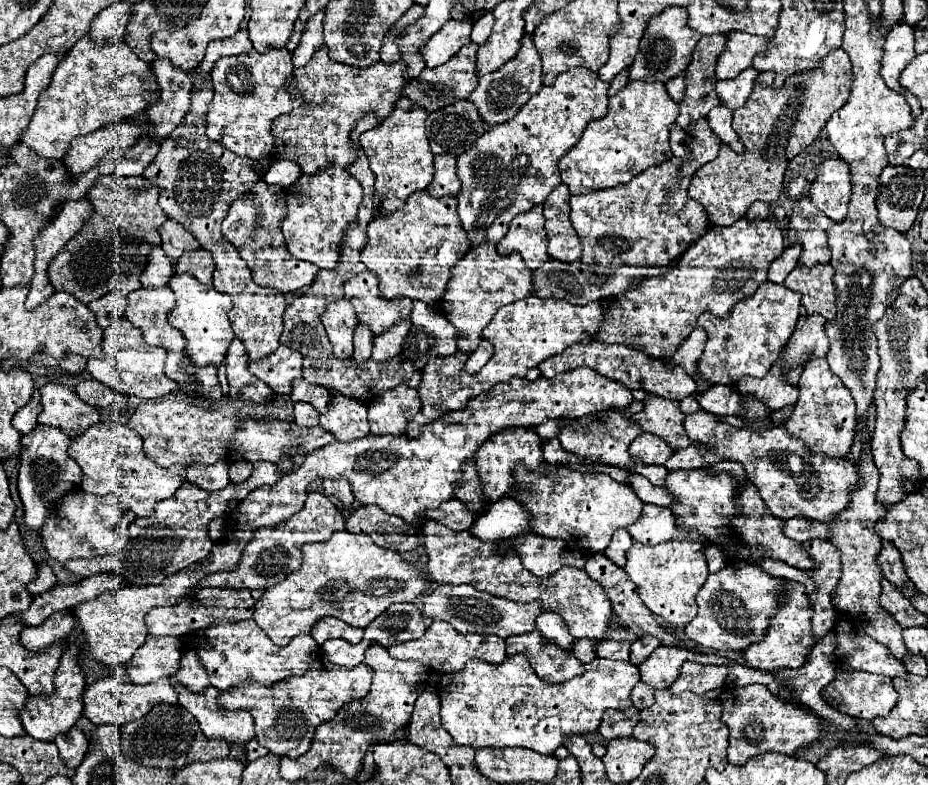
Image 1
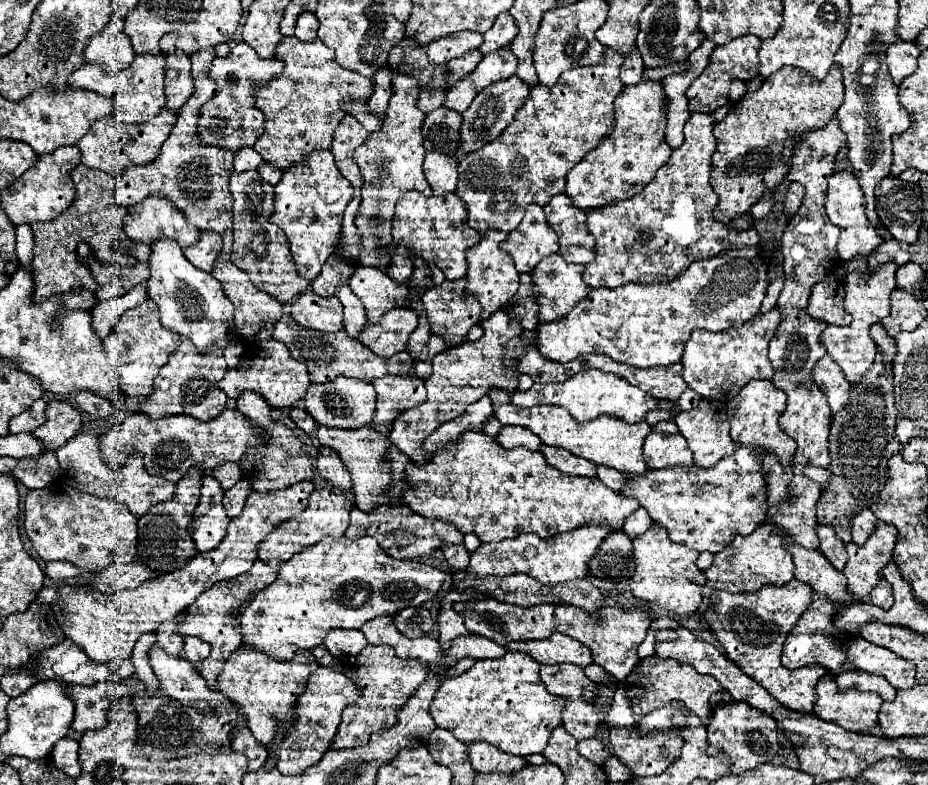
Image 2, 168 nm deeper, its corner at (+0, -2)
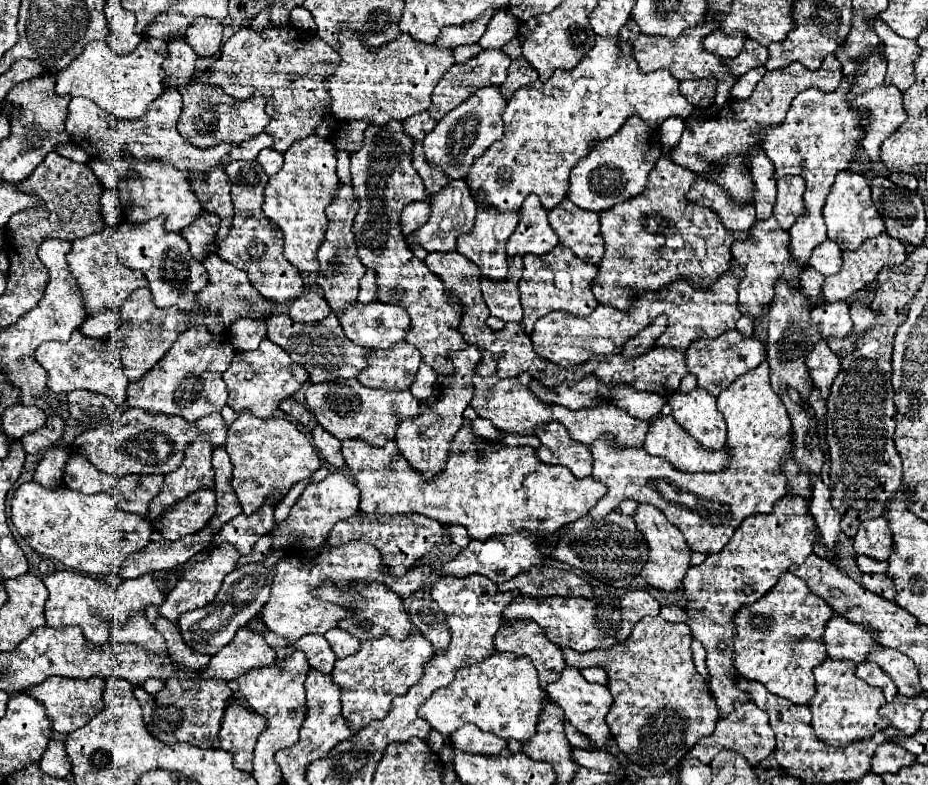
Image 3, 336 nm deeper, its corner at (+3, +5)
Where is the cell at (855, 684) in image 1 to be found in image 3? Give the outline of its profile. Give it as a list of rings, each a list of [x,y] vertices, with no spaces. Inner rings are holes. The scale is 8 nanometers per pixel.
[[[868,661],[860,663],[856,667],[856,677],[870,683],[870,685],[874,685],[874,687],[880,687],[884,691],[886,701],[892,701],[896,697],[896,685],[876,663],[868,663]]]

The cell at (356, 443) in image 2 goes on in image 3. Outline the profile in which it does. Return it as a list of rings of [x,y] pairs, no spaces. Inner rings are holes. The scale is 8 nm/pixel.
[[[464,419],[462,427],[454,435],[450,443],[450,453],[444,465],[444,471],[426,479],[418,473],[400,453],[396,441],[388,441],[386,447],[374,447],[368,441],[342,441],[342,455],[346,459],[346,467],[360,489],[360,511],[372,515],[394,515],[394,513],[420,513],[430,519],[436,519],[446,525],[462,525],[468,529],[470,539],[486,541],[494,535],[508,535],[520,529],[528,529],[538,535],[548,535],[558,531],[562,525],[568,525],[580,517],[584,517],[598,499],[604,497],[606,485],[596,481],[594,477],[578,479],[570,473],[570,469],[562,465],[542,465],[536,457],[536,449],[532,447],[506,447],[506,449],[488,449],[482,457],[478,457],[478,449],[474,449],[474,441],[478,435],[472,429],[472,421]]]

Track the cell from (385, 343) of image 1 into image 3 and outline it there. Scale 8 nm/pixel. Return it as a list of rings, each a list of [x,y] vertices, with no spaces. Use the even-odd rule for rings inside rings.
[[[374,301],[374,303],[368,303],[368,305],[354,303],[338,319],[342,323],[346,337],[350,341],[354,341],[356,345],[362,345],[362,347],[368,347],[368,349],[392,347],[392,345],[404,341],[408,331],[410,331],[410,315],[406,313],[406,309],[400,307],[400,305],[388,305],[388,303],[380,303],[380,301]]]

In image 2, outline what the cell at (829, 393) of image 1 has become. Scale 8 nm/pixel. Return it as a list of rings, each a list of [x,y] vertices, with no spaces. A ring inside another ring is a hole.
[[[823,356],[815,368],[813,368],[813,380],[821,388],[821,392],[827,396],[831,412],[839,412],[847,404],[849,394],[849,382],[845,380],[845,374],[841,368],[833,362],[831,356]]]

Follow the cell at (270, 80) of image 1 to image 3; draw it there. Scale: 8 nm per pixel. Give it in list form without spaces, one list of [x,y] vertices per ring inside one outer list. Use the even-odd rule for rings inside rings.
[[[206,73],[194,81],[194,85],[188,85],[186,89],[180,91],[184,105],[182,105],[182,115],[178,121],[178,133],[192,145],[206,149],[214,147],[218,143],[242,143],[258,133],[264,131],[264,127],[270,122],[266,115],[266,98],[260,92],[254,93],[246,100],[226,97],[222,89],[214,89],[214,85],[206,85]]]

